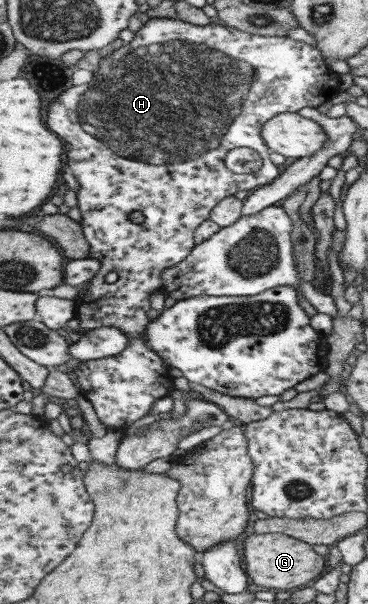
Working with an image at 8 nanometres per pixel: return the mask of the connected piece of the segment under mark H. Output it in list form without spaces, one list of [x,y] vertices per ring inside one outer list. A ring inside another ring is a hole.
[[[155,17],[147,20],[134,33],[134,38],[129,43],[125,43],[109,56],[105,56],[100,61],[99,67],[93,72],[90,82],[71,87],[71,89],[64,91],[61,97],[57,97],[51,103],[47,125],[51,127],[51,131],[59,133],[59,137],[65,139],[65,143],[69,145],[69,155],[67,155],[69,157],[69,165],[71,165],[71,171],[73,171],[80,185],[77,193],[78,208],[82,216],[81,224],[84,234],[90,243],[88,257],[101,262],[99,273],[91,281],[87,282],[85,293],[76,299],[77,318],[80,322],[77,332],[83,337],[83,333],[91,332],[91,330],[97,328],[115,327],[127,333],[129,340],[131,340],[131,345],[126,347],[125,351],[122,351],[119,356],[107,357],[98,361],[81,362],[74,369],[76,379],[80,383],[81,394],[93,404],[92,407],[98,413],[98,417],[109,428],[126,429],[131,423],[135,423],[137,419],[143,419],[151,411],[151,407],[153,407],[153,403],[157,399],[163,399],[169,391],[173,391],[174,389],[172,383],[174,372],[163,365],[164,361],[161,361],[162,358],[143,339],[147,326],[152,322],[149,315],[147,315],[149,309],[151,309],[151,295],[157,292],[165,293],[163,291],[164,271],[170,269],[170,267],[180,265],[180,262],[187,258],[191,247],[193,247],[193,229],[209,219],[213,207],[218,202],[221,202],[227,196],[233,196],[235,191],[247,191],[247,189],[254,189],[266,183],[271,183],[278,176],[279,173],[277,172],[276,165],[269,161],[270,151],[261,139],[261,127],[263,127],[263,123],[280,113],[295,113],[302,107],[316,108],[323,101],[329,100],[332,95],[340,91],[338,83],[338,74],[329,70],[328,66],[324,63],[320,51],[315,49],[313,45],[306,44],[305,42],[295,41],[294,39],[289,39],[287,36],[267,37],[253,35],[226,25],[209,23],[200,26],[199,24],[187,23],[178,17],[176,19]],[[233,147],[249,147],[249,149],[255,150],[261,157],[261,168],[257,168],[257,172],[253,172],[252,174],[234,174],[225,168],[223,164],[224,155],[229,149],[233,149]],[[135,211],[140,211],[144,216],[144,220],[141,223],[135,223],[131,219],[131,215]],[[111,271],[115,271],[119,276],[116,282],[107,283],[105,281],[105,275],[111,273]],[[115,387],[119,387],[119,391],[143,391],[143,393],[91,393],[91,389],[115,389]]]

